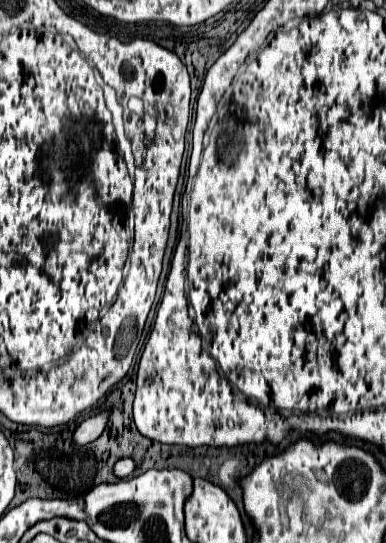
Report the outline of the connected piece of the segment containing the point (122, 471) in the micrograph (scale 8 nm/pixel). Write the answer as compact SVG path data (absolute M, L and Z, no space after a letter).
M119 459L119 461L115 463L115 467L113 467L113 475L119 477L119 479L123 479L123 477L127 477L133 469L135 469L133 459Z

